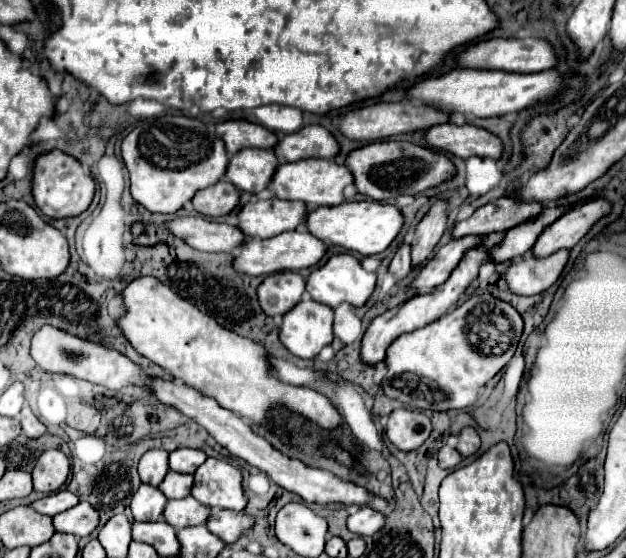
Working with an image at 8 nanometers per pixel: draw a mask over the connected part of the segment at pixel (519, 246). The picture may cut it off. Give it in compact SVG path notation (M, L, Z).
M546 207L536 221L526 221L518 227L512 227L512 231L506 233L504 241L492 249L492 261L500 263L500 261L508 261L508 259L516 259L518 255L524 255L532 249L534 241L538 239L538 233L542 233L542 229L546 225L550 225L552 221L556 221L562 213L566 213L566 209L562 207Z

